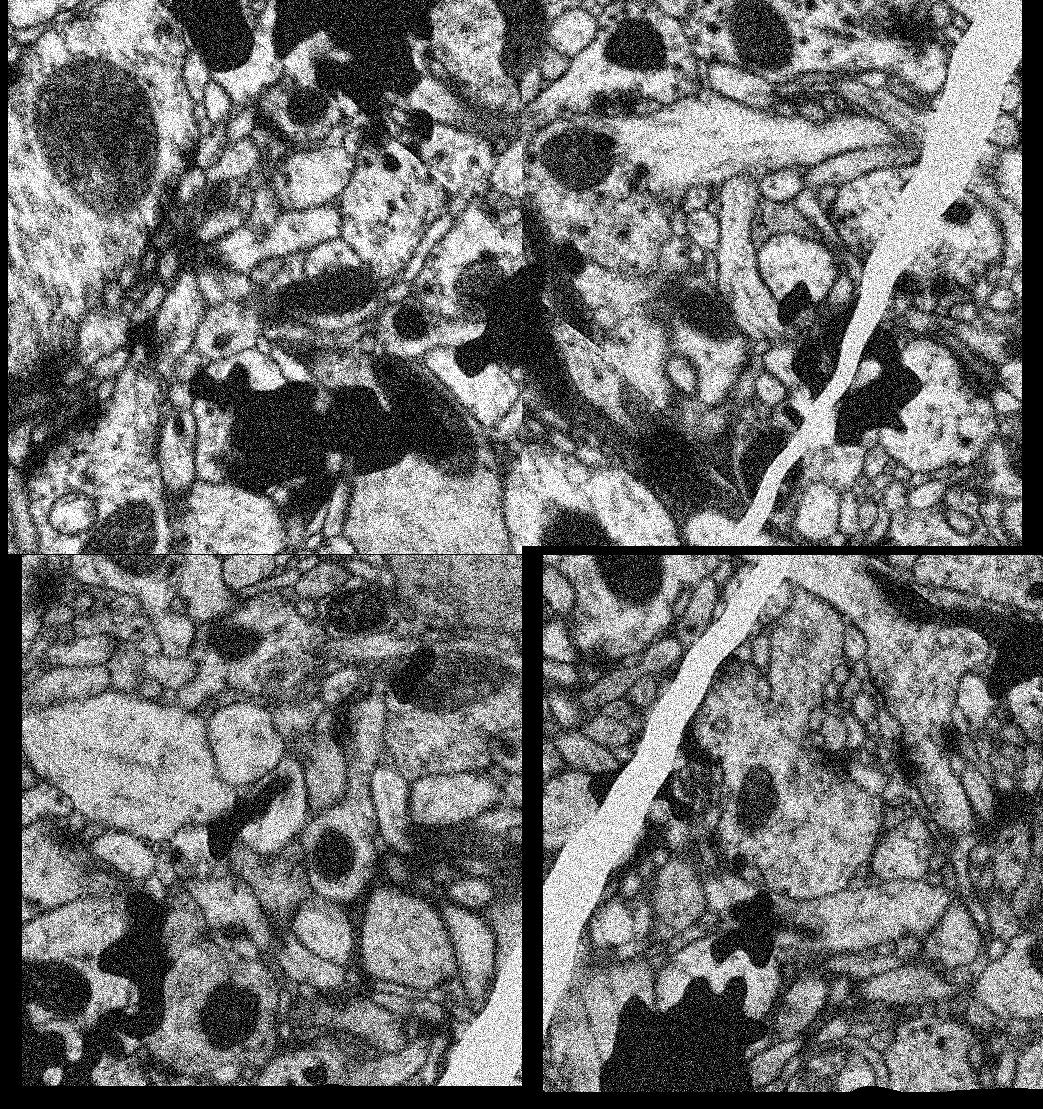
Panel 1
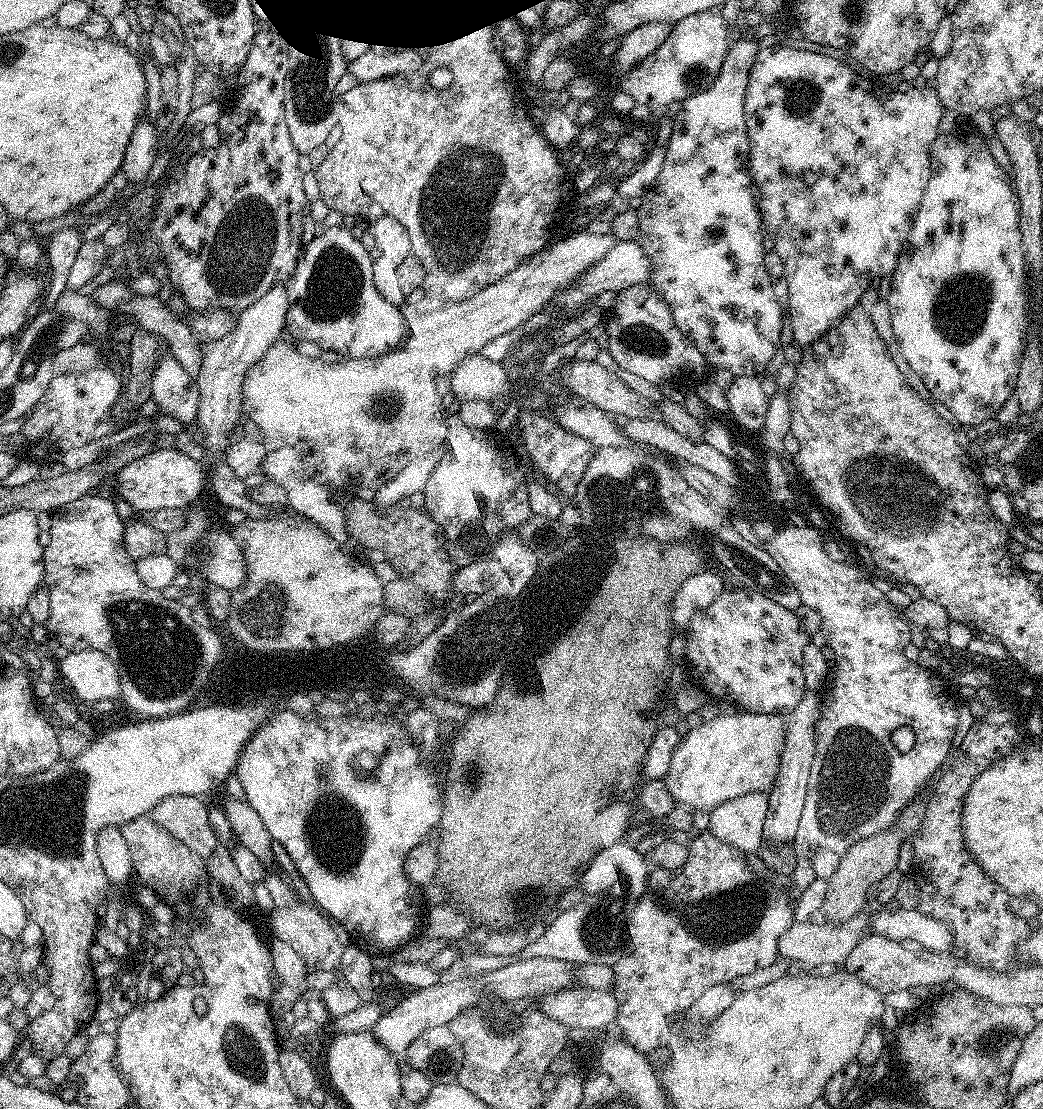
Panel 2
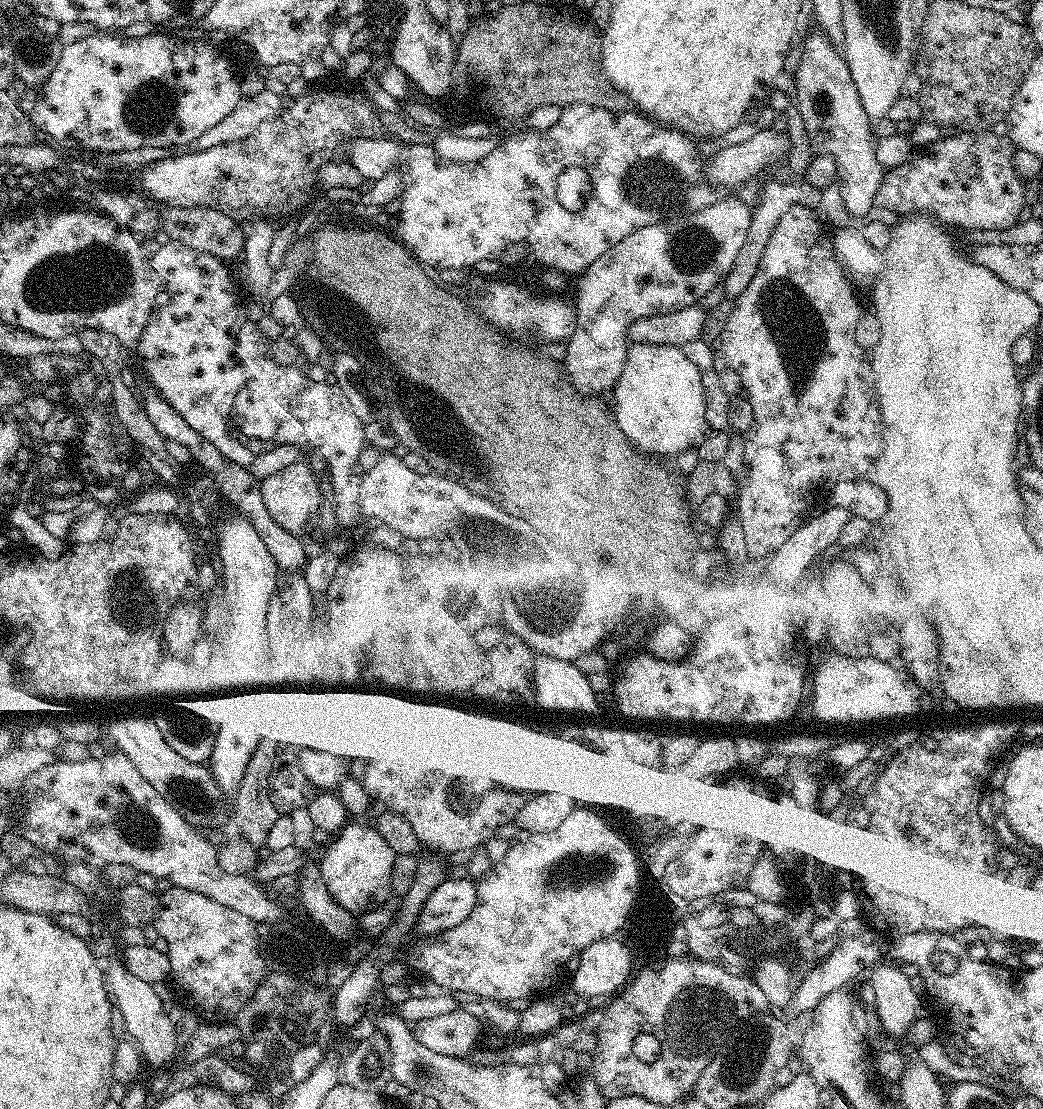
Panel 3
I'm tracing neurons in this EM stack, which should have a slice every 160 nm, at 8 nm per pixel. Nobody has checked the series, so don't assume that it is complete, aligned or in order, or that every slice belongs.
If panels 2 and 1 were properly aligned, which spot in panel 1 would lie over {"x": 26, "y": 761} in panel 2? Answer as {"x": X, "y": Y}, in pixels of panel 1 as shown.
{"x": 947, "y": 585}

